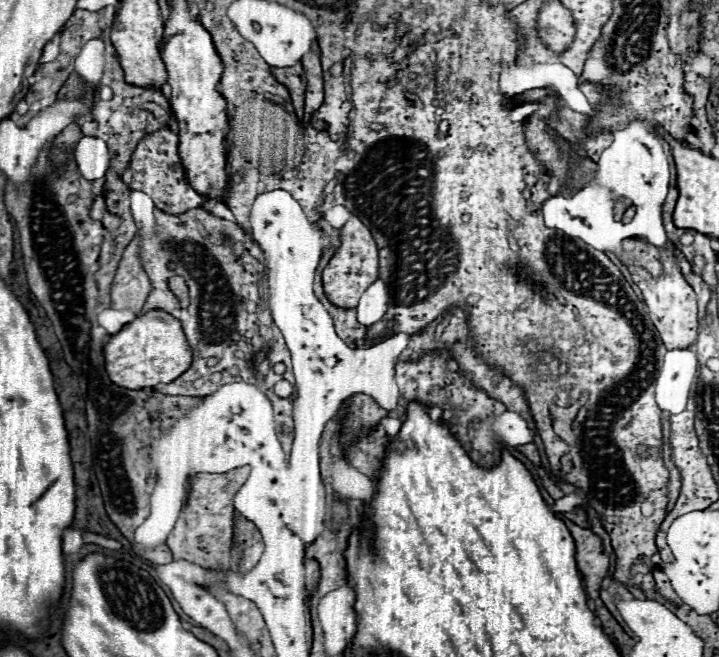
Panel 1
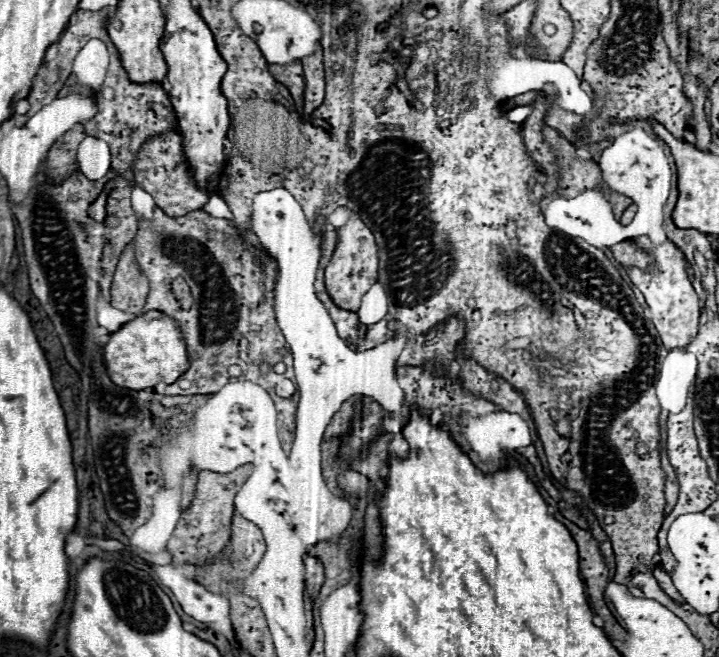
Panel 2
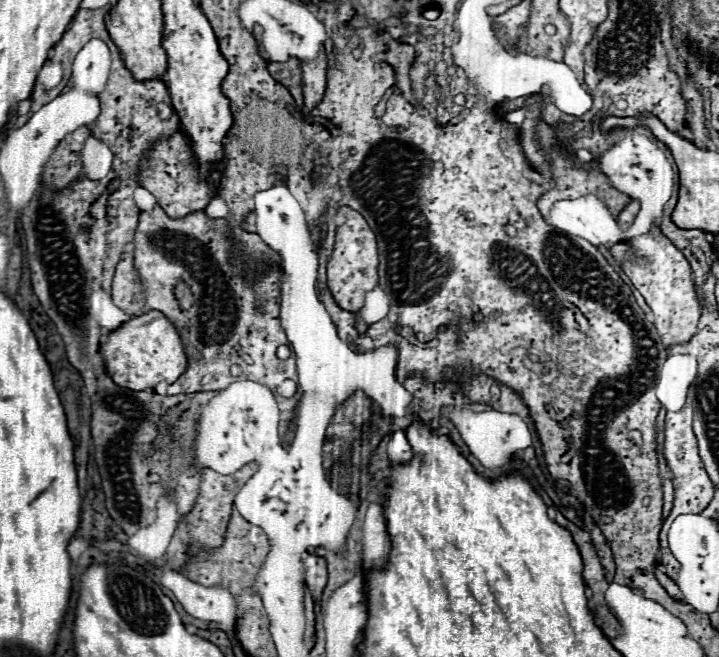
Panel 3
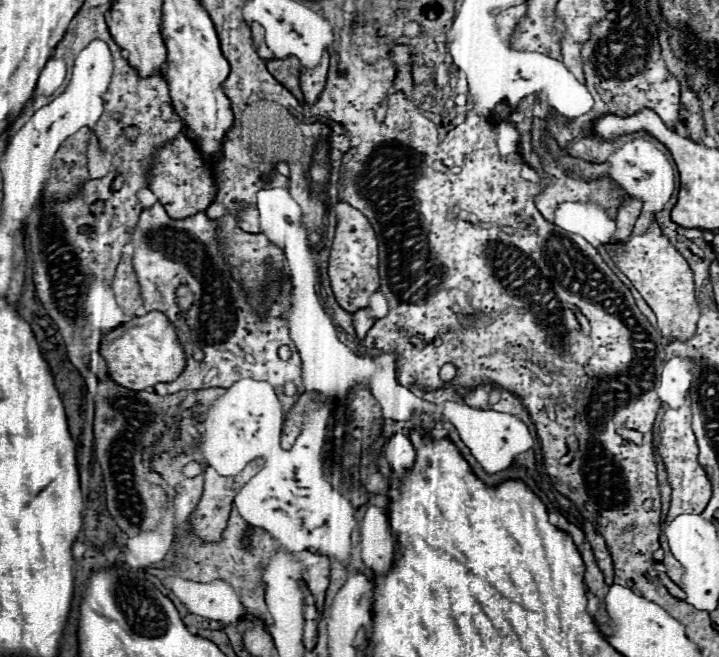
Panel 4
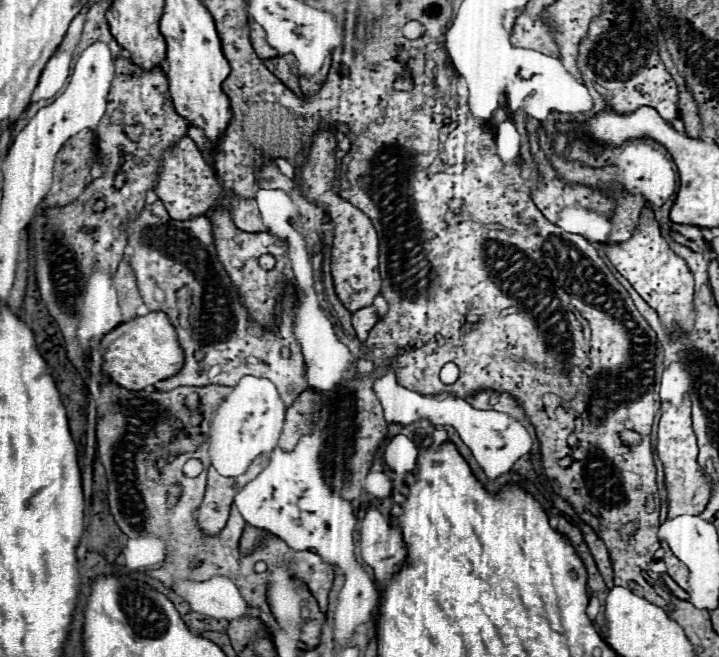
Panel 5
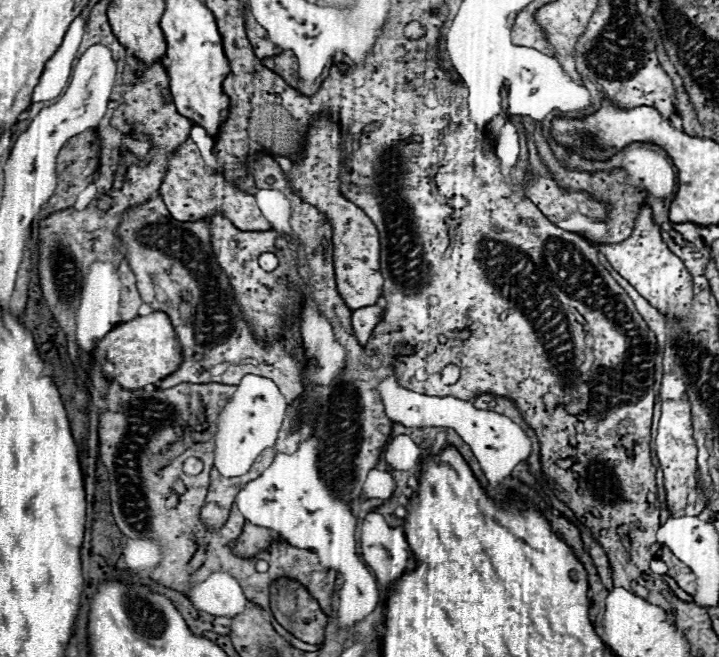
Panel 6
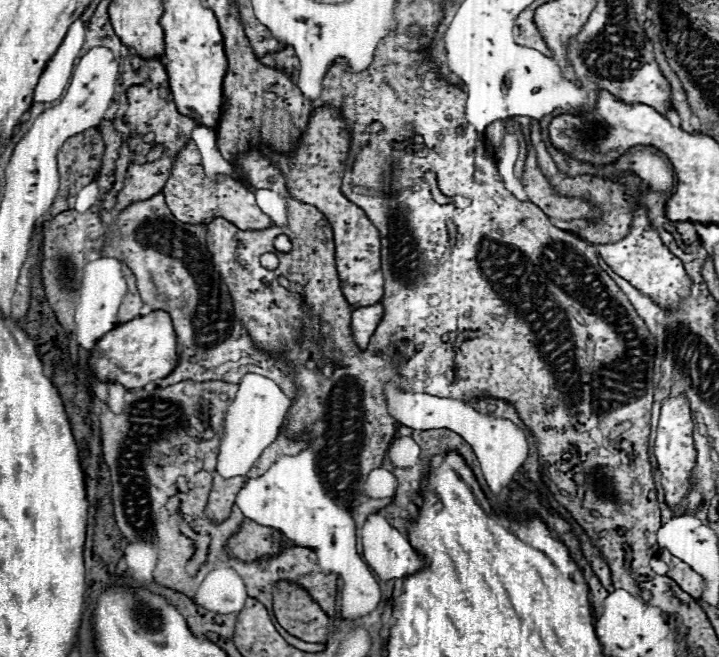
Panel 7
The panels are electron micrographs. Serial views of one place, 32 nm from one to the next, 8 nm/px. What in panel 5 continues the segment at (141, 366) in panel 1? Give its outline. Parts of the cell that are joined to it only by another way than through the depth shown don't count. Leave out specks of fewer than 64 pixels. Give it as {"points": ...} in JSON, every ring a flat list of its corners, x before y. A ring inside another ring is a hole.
{"points":[[150,312,116,326,102,338,98,350,104,356,106,374,128,390,142,390,150,384,166,380,174,376,184,364,184,354,178,344,176,330,164,312]]}

